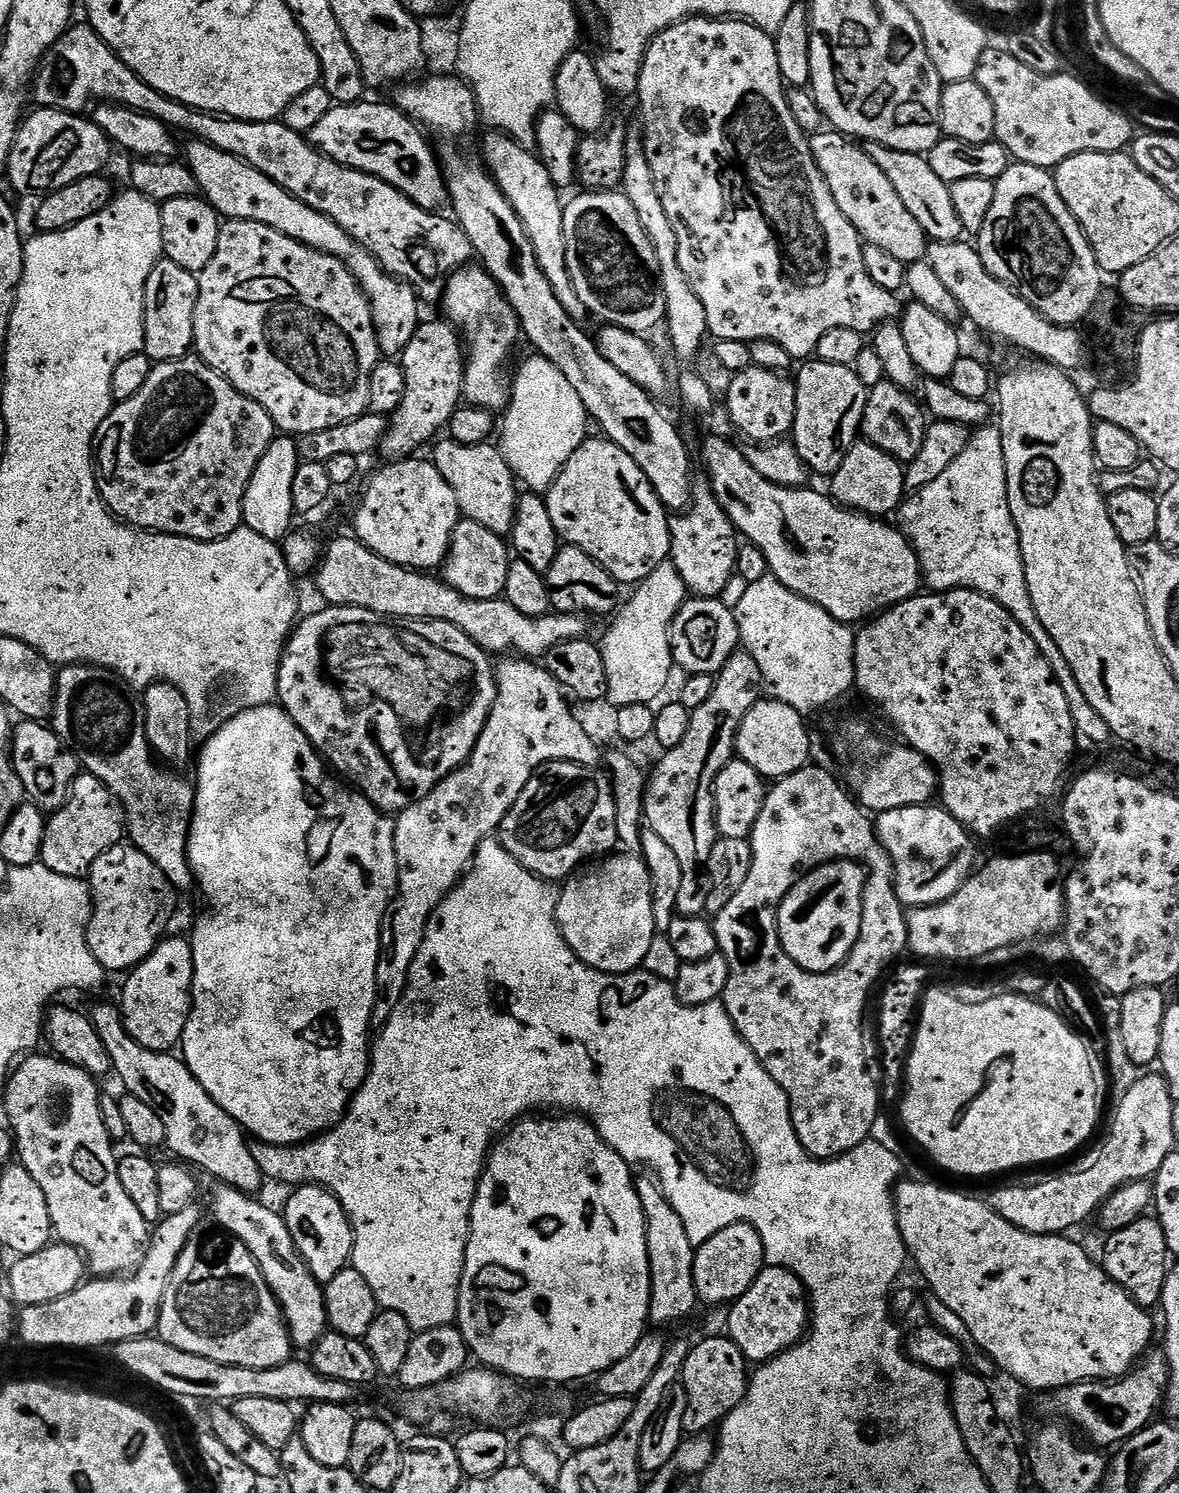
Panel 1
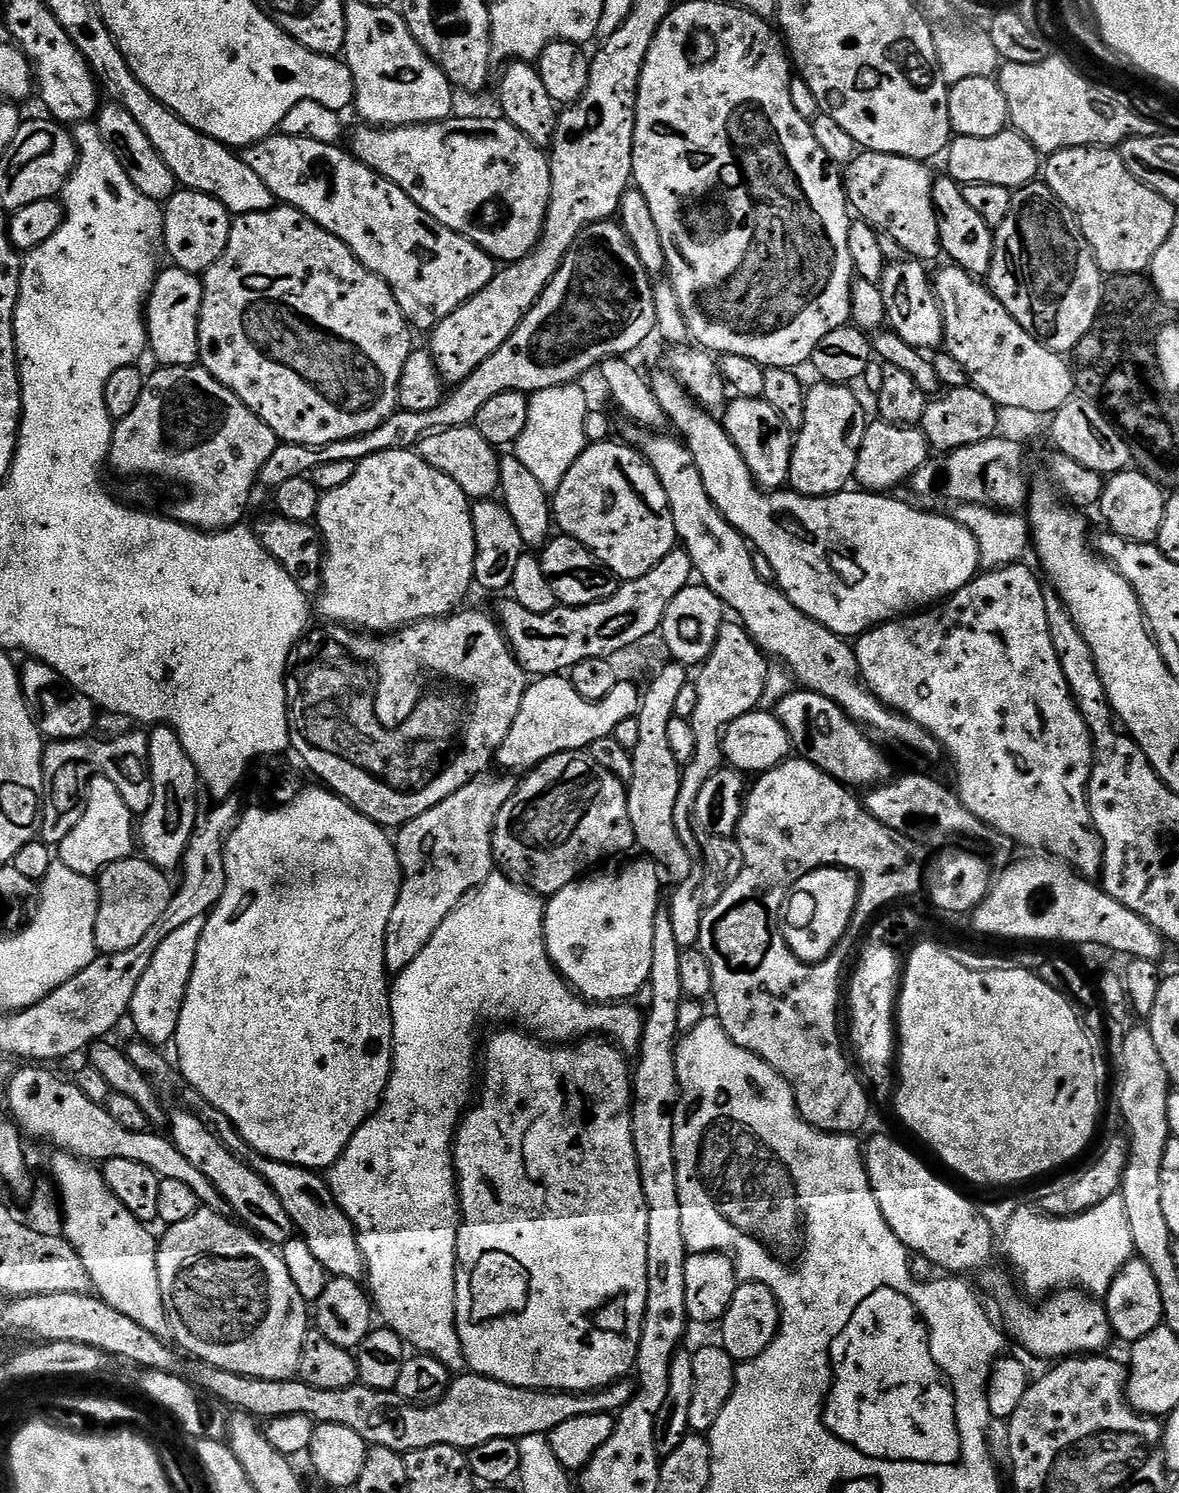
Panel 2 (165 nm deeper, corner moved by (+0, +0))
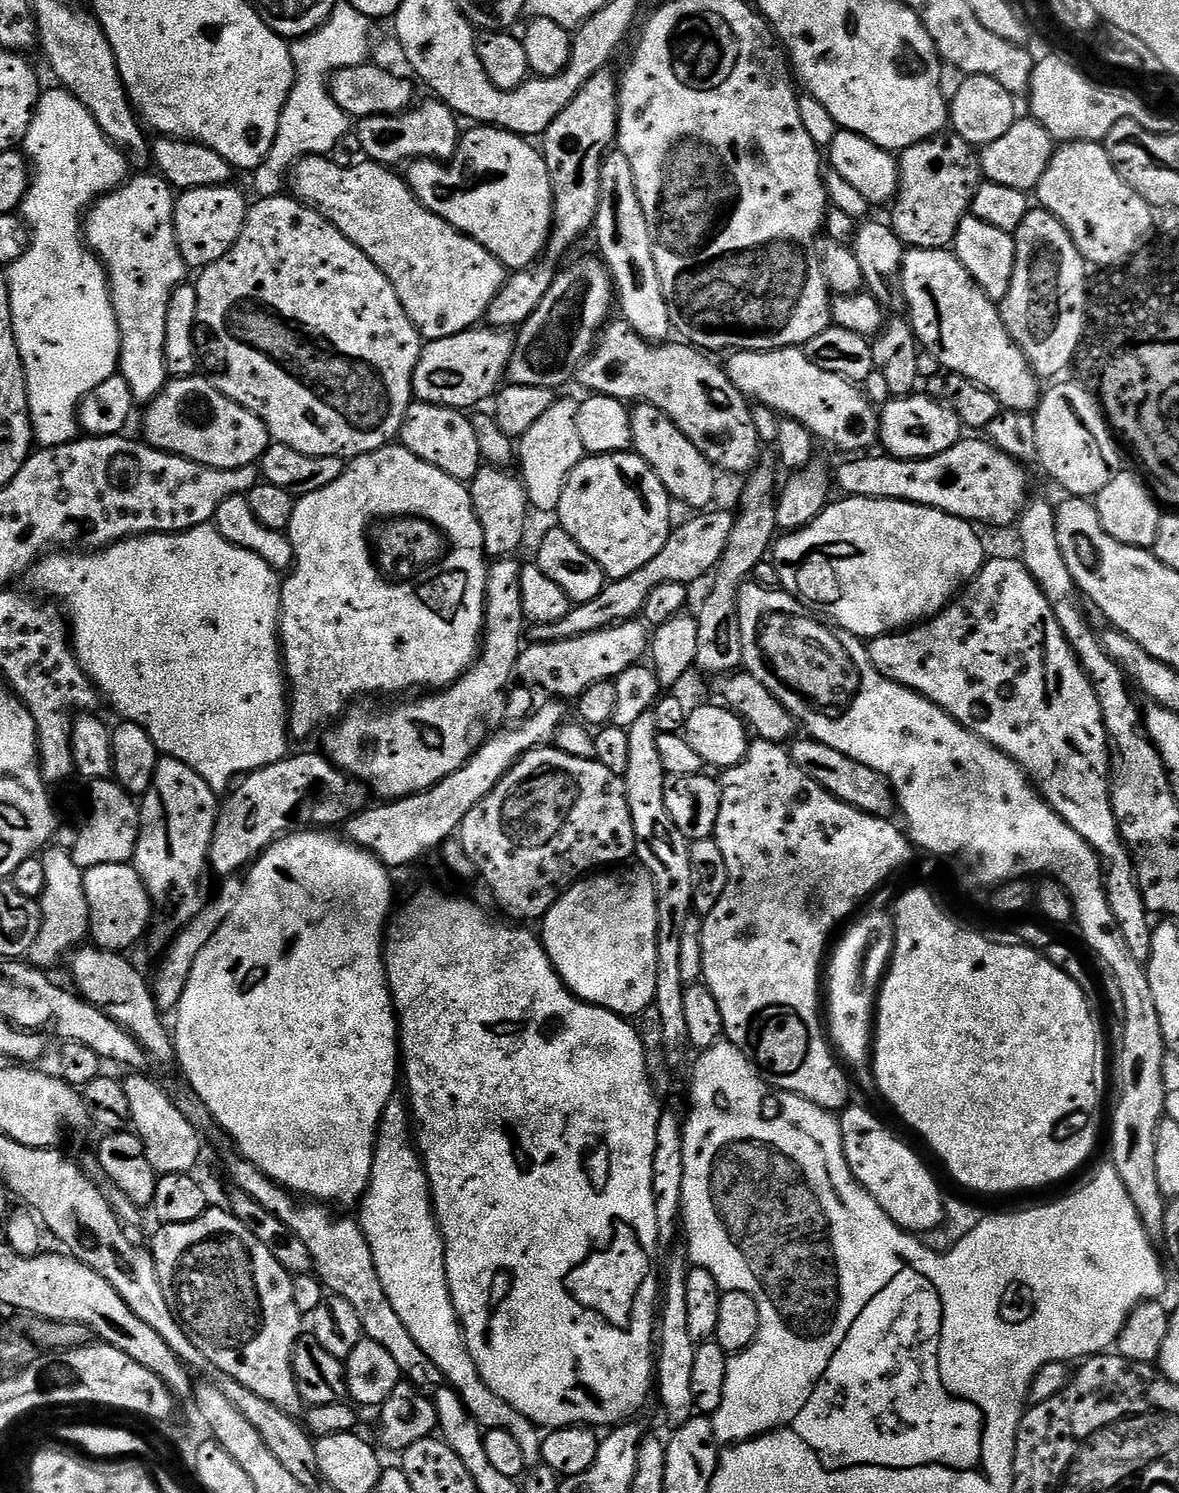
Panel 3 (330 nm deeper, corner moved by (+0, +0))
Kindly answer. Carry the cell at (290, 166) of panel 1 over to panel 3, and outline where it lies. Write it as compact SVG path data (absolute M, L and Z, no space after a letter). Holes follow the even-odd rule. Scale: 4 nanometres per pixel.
M303 156L297 164L292 165L287 177L286 184L290 189L291 195L308 207L313 208L318 214L322 214L334 226L338 226L338 230L342 230L342 234L346 234L346 238L350 238L350 242L354 242L354 246L358 246L358 250L362 250L362 254L366 254L366 258L370 258L370 262L374 262L374 266L378 266L386 274L388 281L394 286L394 294L398 294L398 302L402 302L402 306L406 310L406 314L410 318L410 322L414 322L414 326L419 330L421 337L425 341L437 340L438 338L450 338L459 332L467 332L479 325L481 321L487 317L488 307L496 300L496 295L504 286L506 279L506 269L503 264L498 262L498 258L494 258L494 254L490 254L480 243L472 240L465 232L460 232L454 226L450 226L450 222L446 222L442 218L438 218L438 214L434 214L430 209L424 207L416 197L412 189L408 187L403 179L400 180L395 176L395 171L389 170L385 165L375 162L363 162L364 164L352 164L349 168L343 168L340 164L335 164L332 158L328 156Z

